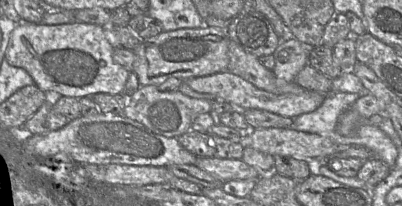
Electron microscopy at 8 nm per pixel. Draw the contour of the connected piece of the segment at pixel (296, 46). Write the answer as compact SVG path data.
M296 38L281 40L273 53L274 75L288 83L294 82L297 74L309 64L309 56L314 46L303 43Z

